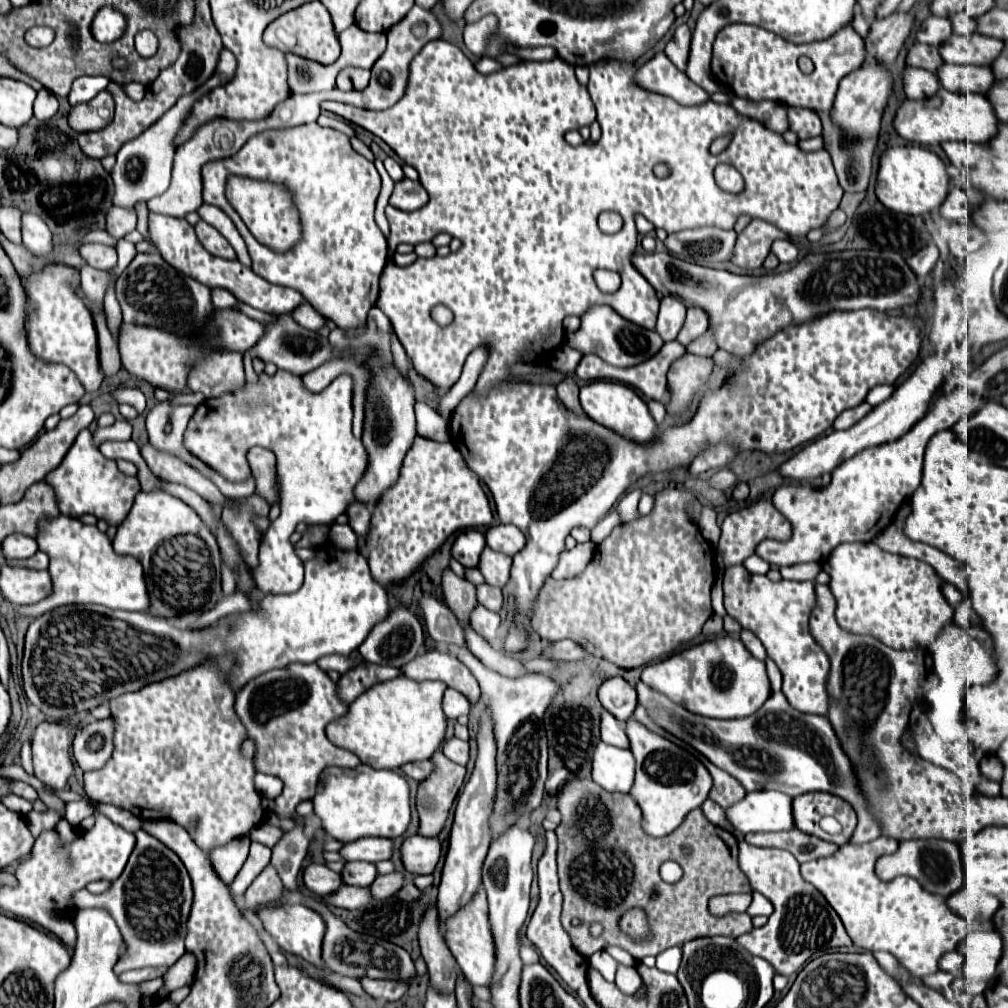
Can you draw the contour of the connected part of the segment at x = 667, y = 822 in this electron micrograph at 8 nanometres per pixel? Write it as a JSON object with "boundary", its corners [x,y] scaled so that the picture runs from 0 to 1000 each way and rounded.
{"boundary":[[[631,713],[621,715],[621,729],[625,735],[623,743],[631,753],[631,771],[625,789],[637,805],[637,822],[647,830],[659,830],[667,826],[687,803],[694,801],[702,793],[706,771],[690,749],[651,727],[645,727]]]}

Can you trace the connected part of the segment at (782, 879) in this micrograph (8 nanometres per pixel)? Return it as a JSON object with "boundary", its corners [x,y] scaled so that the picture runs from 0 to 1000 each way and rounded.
{"boundary":[[[736,834],[732,856],[736,866],[742,870],[746,884],[756,886],[768,898],[768,906],[762,910],[762,916],[732,930],[732,936],[738,938],[746,947],[760,951],[770,961],[770,965],[784,969],[786,965],[794,963],[798,955],[810,945],[845,938],[833,910],[817,892],[817,888],[808,878],[796,872],[794,858],[786,846],[782,846],[780,842],[750,840]]]}

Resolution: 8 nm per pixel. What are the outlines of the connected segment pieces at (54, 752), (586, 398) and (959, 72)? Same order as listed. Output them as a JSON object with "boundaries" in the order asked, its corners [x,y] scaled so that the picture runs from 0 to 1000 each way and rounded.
{"boundaries":[[[[44,715],[32,729],[32,751],[36,771],[54,785],[63,783],[71,769],[69,739],[75,723],[67,723],[62,717]]],[[[587,378],[575,384],[575,400],[579,410],[591,420],[619,432],[621,436],[631,436],[631,439],[647,438],[651,432],[651,420],[643,408],[643,402],[631,392],[629,386],[609,378]]],[[[935,63],[935,66],[931,66],[929,70],[933,84],[938,90],[948,90],[948,92],[978,92],[984,82],[986,82],[986,74],[982,70],[982,66],[970,66],[966,68],[964,64],[940,64]]]]}

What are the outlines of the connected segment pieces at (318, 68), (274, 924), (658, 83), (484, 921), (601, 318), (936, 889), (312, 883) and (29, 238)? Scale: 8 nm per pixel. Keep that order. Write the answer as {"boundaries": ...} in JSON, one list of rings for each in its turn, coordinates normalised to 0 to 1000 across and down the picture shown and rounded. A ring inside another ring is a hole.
{"boundaries":[[[[284,55],[286,84],[290,92],[327,90],[333,84],[333,74],[327,74],[327,64],[317,64],[296,55]]],[[[300,896],[268,898],[268,900],[258,900],[254,904],[254,910],[260,914],[262,924],[266,924],[282,943],[296,947],[296,949],[304,951],[306,955],[313,957],[315,961],[323,963],[323,957],[319,953],[319,928],[323,924],[323,916],[319,914],[319,910],[313,904],[310,904],[308,900],[304,900]]],[[[651,53],[643,63],[639,63],[631,70],[629,82],[637,88],[667,96],[677,104],[702,100],[702,92],[690,82],[685,82],[685,78],[681,78],[681,74],[677,74],[659,53]]],[[[476,880],[474,888],[470,888],[468,896],[458,900],[458,904],[452,904],[442,912],[442,922],[440,922],[440,934],[444,941],[448,943],[456,963],[468,977],[486,977],[486,967],[490,965],[490,932],[486,926],[484,918],[484,896],[482,896],[482,884]]],[[[589,303],[581,309],[581,313],[575,313],[575,324],[573,328],[562,334],[562,340],[567,346],[573,346],[577,350],[589,350],[601,360],[611,362],[611,364],[633,362],[645,356],[647,352],[651,352],[655,344],[659,342],[657,334],[651,332],[651,328],[643,328],[635,322],[629,322],[627,318],[621,318],[607,305],[601,305],[601,303]]],[[[909,832],[909,834],[895,834],[891,846],[883,852],[881,866],[891,866],[891,868],[903,868],[907,870],[915,882],[942,890],[954,880],[954,852],[952,852],[952,840],[944,838],[935,832]],[[938,860],[940,860],[940,874],[938,874]]],[[[313,856],[302,862],[300,872],[302,872],[302,878],[313,888],[331,886],[339,878],[339,870],[335,866],[331,866],[323,858],[313,858]]],[[[34,211],[22,213],[22,235],[24,245],[34,253],[46,253],[46,249],[50,249],[52,245],[52,231],[48,223]]]]}

